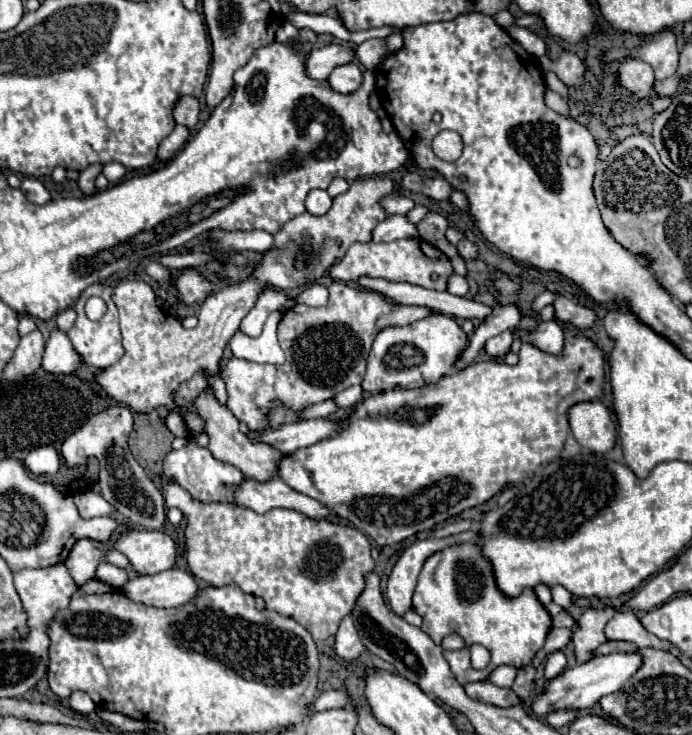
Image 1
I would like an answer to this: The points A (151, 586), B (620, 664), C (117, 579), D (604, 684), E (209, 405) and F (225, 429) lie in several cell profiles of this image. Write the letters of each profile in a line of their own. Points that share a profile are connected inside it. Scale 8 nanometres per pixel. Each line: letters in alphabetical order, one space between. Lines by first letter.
A
B D
C
E F

